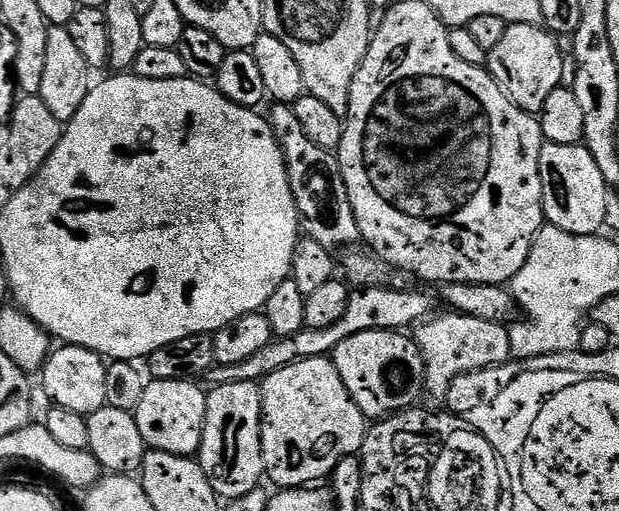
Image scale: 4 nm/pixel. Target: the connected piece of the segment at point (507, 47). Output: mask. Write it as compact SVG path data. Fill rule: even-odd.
M511 23L506 28L504 41L488 52L490 76L504 89L504 93L520 109L537 116L544 109L544 101L557 87L563 86L562 74L567 74L568 63L562 60L562 47L551 32L542 25Z

